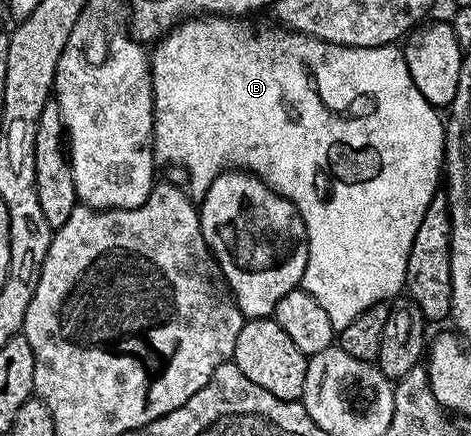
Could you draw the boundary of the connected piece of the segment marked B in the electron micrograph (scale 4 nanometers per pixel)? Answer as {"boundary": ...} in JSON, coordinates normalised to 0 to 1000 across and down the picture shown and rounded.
{"boundary":[[[416,37],[395,44],[393,57],[376,55],[363,71],[348,78],[335,96],[327,99],[325,112],[316,124],[316,140],[321,144],[321,209],[325,211],[325,248],[329,250],[325,303],[321,305],[321,342],[329,346],[329,367],[340,383],[382,381],[382,385],[397,397],[397,417],[393,415],[393,427],[408,456],[429,459],[435,450],[435,440],[444,431],[444,422],[452,422],[452,413],[463,399],[471,399],[493,385],[505,385],[518,394],[539,399],[541,406],[554,411],[565,427],[573,427],[577,436],[586,436],[599,454],[624,468],[652,525],[652,603],[648,606],[648,624],[643,626],[643,644],[639,649],[641,663],[652,665],[656,679],[665,679],[665,688],[673,688],[673,697],[682,697],[682,706],[690,706],[690,716],[699,725],[699,743],[707,743],[707,752],[718,761],[730,757],[747,734],[758,734],[758,725],[766,725],[766,716],[775,716],[775,706],[783,706],[803,693],[828,695],[858,672],[864,654],[868,569],[877,569],[877,541],[885,541],[885,523],[894,523],[894,502],[902,498],[902,486],[911,477],[919,450],[936,427],[936,392],[945,381],[945,280],[936,268],[934,255],[926,250],[926,245],[915,243],[911,229],[902,229],[902,220],[894,220],[894,211],[885,211],[885,193],[877,193],[877,174],[868,174],[868,156],[856,135],[856,117],[845,103],[786,106],[783,110],[766,110],[764,106],[718,106],[705,96],[684,96],[679,87],[660,87],[652,78],[628,78],[626,71],[607,64],[582,67],[584,69],[571,71],[561,87],[533,87],[533,60],[524,53],[524,46],[518,46],[514,39]]]}

